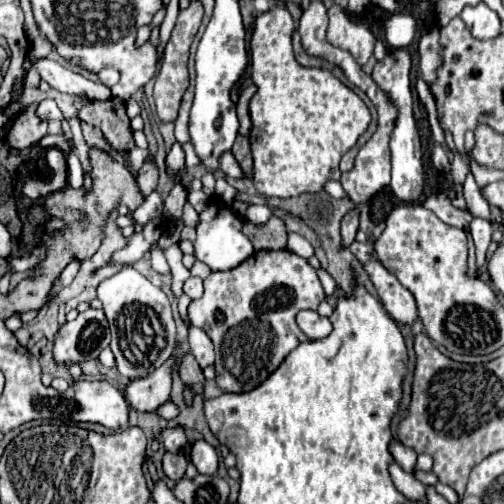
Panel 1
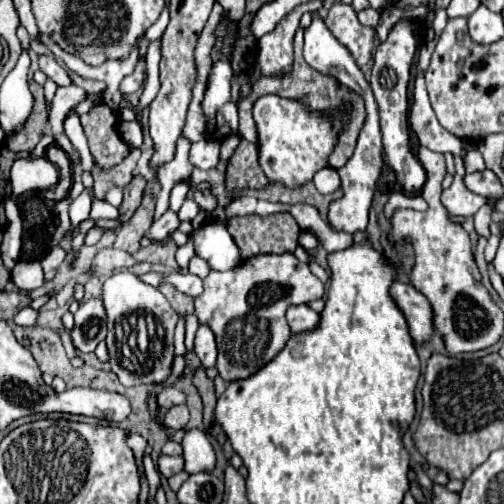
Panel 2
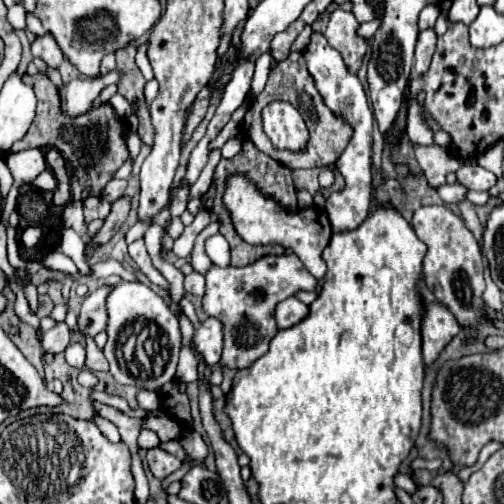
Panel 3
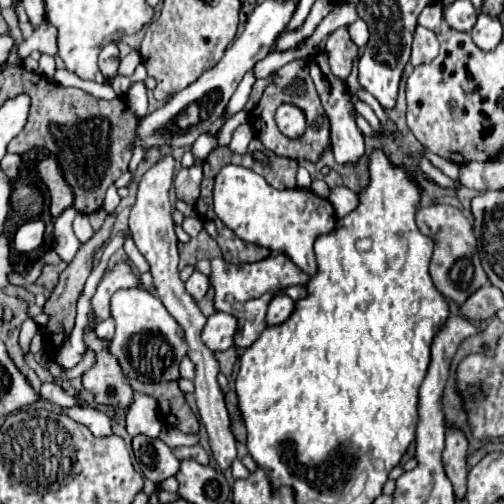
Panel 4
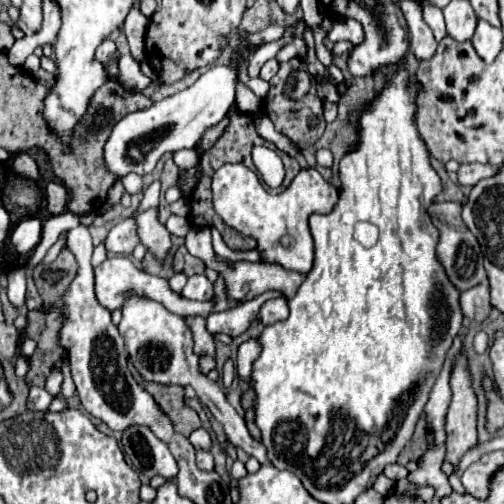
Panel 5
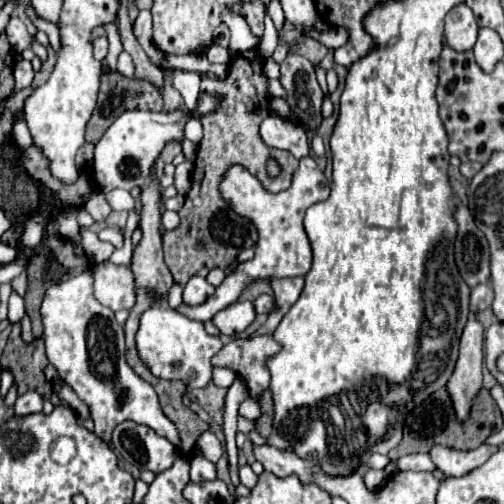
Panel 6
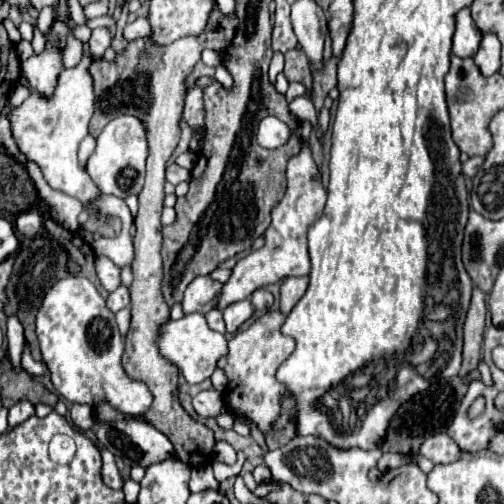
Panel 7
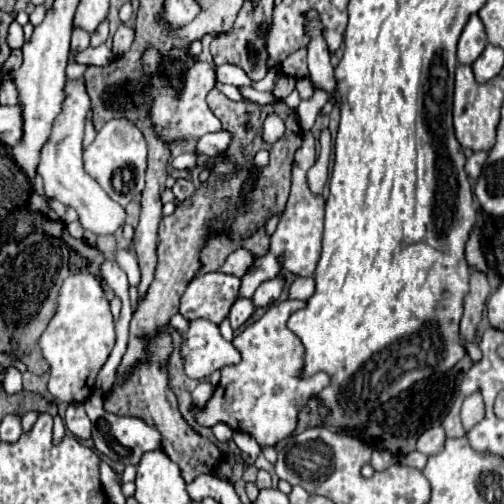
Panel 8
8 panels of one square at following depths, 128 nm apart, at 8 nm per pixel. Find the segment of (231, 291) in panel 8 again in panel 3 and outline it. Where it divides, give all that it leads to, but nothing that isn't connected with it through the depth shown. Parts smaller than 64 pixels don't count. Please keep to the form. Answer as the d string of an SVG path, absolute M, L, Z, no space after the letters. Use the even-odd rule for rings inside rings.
M198 272L184 276L184 290L194 296L202 296L204 294L204 276Z

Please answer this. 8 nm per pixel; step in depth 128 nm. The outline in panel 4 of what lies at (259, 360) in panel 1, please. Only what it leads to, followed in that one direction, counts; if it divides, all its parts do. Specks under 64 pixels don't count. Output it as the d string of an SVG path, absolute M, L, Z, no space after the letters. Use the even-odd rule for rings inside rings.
M284 254L268 256L268 258L264 258L260 262L252 262L252 264L230 264L226 260L214 258L212 272L210 272L210 286L214 288L214 308L236 316L238 328L234 334L234 346L250 348L260 338L262 330L266 328L264 316L268 310L268 304L276 296L278 290L296 286L296 284L306 284L308 280L310 280L310 276L300 272L300 268ZM250 296L256 296L256 298L250 298Z

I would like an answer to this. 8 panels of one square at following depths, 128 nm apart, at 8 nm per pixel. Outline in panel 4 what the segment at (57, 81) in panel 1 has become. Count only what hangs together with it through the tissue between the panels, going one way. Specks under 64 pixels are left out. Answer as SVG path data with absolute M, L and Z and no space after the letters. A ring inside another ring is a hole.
M42 22L40 26L34 28L34 34L24 40L24 44L20 44L18 48L18 54L22 58L30 56L34 50L40 50L42 54L50 54L50 56L56 56L56 28L48 22Z

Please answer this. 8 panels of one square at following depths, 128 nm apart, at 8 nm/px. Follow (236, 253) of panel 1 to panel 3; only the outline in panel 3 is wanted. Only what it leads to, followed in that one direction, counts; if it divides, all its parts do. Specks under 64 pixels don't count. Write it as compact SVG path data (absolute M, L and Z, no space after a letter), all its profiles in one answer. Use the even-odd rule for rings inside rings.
M214 234L214 236L206 238L204 250L206 250L208 258L212 260L212 264L222 266L222 268L230 266L230 246L222 234Z

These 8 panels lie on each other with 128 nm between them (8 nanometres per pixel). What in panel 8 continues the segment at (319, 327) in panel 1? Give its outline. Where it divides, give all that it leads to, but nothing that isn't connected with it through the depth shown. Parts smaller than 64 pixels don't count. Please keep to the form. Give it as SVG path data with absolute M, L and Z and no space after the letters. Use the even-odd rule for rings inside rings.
M280 275L274 278L274 280L268 280L268 282L260 284L258 290L256 290L254 296L252 296L254 306L264 306L264 308L266 308L266 306L270 306L272 302L276 302L278 296L280 296L283 291L284 284L285 279Z

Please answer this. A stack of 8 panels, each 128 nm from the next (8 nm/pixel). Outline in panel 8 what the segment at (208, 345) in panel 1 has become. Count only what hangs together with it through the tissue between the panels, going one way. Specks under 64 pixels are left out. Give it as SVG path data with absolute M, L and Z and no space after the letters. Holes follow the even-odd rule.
M238 298L236 304L230 308L230 314L228 314L228 320L230 320L230 326L232 330L238 330L254 312L254 304L252 300L246 300L246 298Z

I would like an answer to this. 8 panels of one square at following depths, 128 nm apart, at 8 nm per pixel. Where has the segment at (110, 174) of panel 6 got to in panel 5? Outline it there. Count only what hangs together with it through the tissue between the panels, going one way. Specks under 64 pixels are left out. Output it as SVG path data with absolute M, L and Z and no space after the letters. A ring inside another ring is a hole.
M246 44L246 46L238 48L234 64L228 62L222 66L212 66L190 88L152 104L148 110L132 112L132 114L124 116L114 126L110 138L104 146L108 170L114 172L118 178L124 178L130 172L144 176L154 170L154 166L162 158L162 154L178 152L182 148L196 148L204 130L218 124L226 116L230 106L234 104L240 64L244 60L248 60L254 50L256 50L254 44Z

